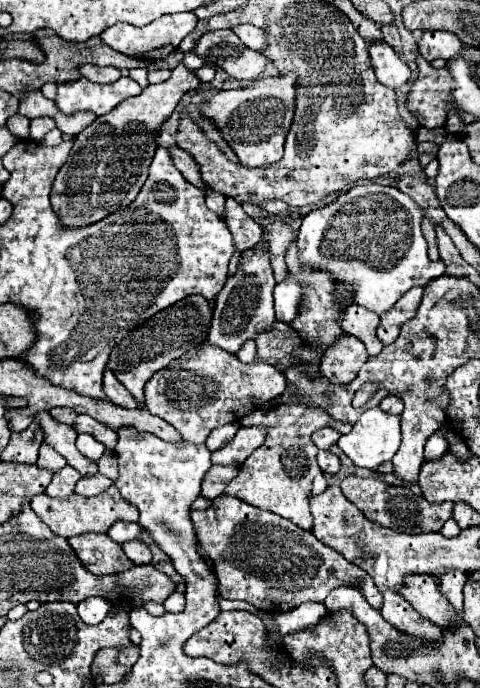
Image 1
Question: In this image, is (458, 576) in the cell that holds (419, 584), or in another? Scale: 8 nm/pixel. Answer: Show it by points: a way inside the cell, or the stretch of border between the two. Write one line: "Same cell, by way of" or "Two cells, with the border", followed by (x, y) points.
Two cells, with the border (435, 578), (438, 584), (438, 591), (441, 591), (441, 594), (450, 602), (459, 622)

